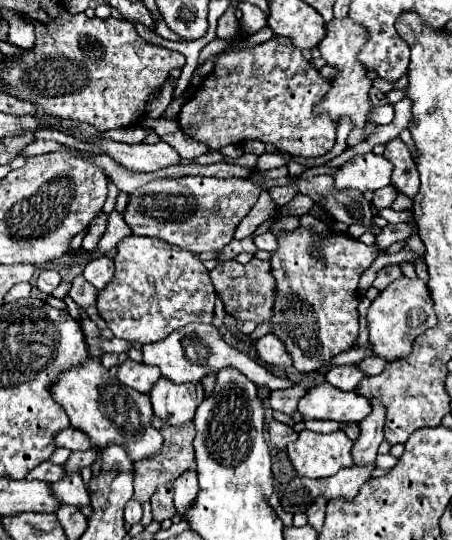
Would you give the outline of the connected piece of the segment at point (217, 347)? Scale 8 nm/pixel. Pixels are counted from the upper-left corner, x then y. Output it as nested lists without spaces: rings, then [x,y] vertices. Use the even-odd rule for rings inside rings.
[[[188,324],[188,326],[180,328],[180,330],[174,330],[168,338],[164,338],[160,342],[142,346],[142,352],[144,352],[144,364],[158,366],[164,378],[168,378],[170,382],[178,382],[178,384],[200,382],[206,374],[218,372],[224,366],[232,366],[232,368],[238,368],[242,374],[246,374],[256,384],[268,386],[270,390],[290,388],[292,386],[290,380],[284,380],[284,378],[278,378],[278,376],[270,374],[264,366],[260,366],[252,358],[248,358],[248,354],[228,346],[222,340],[220,332],[210,324]]]

